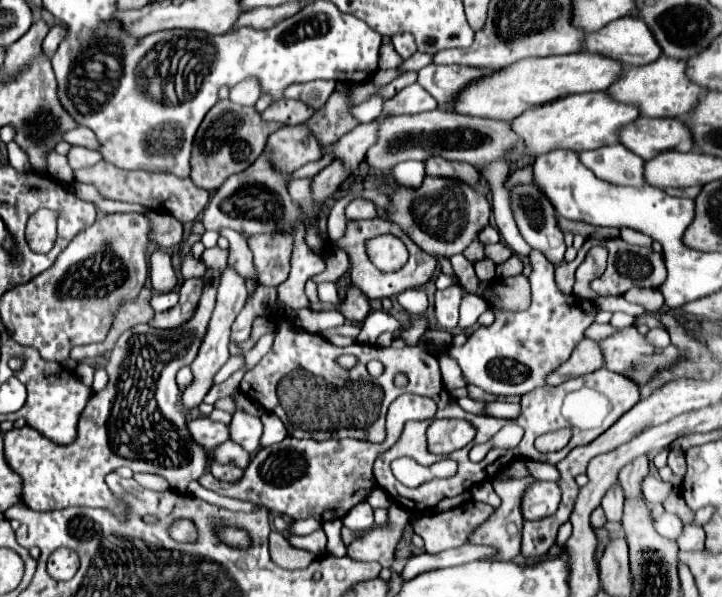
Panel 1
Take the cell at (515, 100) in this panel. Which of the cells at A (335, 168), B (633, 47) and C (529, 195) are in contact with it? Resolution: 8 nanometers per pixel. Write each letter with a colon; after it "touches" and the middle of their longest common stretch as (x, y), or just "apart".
A: apart
B: touches (607, 56)
C: apart

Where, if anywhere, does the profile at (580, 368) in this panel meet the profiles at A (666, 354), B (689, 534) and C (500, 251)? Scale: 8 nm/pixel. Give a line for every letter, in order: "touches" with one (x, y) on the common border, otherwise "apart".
A: touches (603, 353)
B: apart
C: apart

